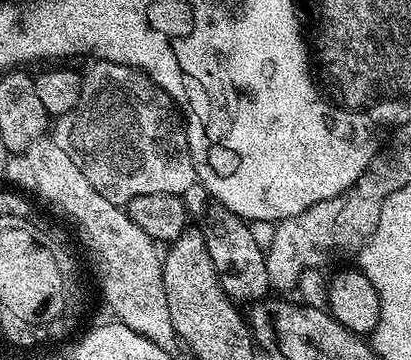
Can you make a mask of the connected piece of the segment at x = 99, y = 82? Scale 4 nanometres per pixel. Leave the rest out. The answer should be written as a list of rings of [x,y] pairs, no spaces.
[[[96,60],[89,72],[83,73],[82,94],[74,102],[74,110],[62,114],[54,124],[54,139],[74,161],[74,166],[86,174],[86,182],[110,198],[110,202],[126,206],[138,194],[174,194],[184,196],[197,183],[194,162],[188,145],[188,129],[176,103],[157,84],[129,64]]]

